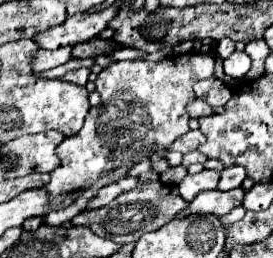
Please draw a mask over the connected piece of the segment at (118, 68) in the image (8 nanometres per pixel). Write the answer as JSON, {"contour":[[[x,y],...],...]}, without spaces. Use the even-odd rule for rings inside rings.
{"contour":[[[185,53],[167,57],[159,63],[119,61],[105,67],[95,81],[101,95],[101,105],[91,107],[83,129],[73,137],[65,137],[57,147],[57,157],[61,163],[51,171],[51,181],[47,185],[51,199],[79,189],[81,195],[69,207],[49,213],[45,223],[63,225],[79,215],[103,185],[127,175],[131,159],[137,151],[143,151],[151,143],[157,147],[157,151],[165,151],[177,137],[185,135],[189,131],[189,115],[185,105],[195,99],[193,85],[213,75],[213,65],[215,61],[211,55]],[[103,171],[109,173],[101,177]]]}

